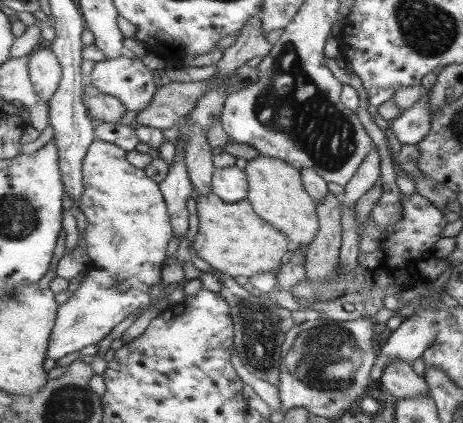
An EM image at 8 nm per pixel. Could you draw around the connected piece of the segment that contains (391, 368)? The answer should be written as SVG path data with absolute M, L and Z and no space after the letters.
M390 361L383 368L379 379L383 389L386 389L394 398L414 398L429 392L428 385L423 377L416 375L411 365L404 361Z

